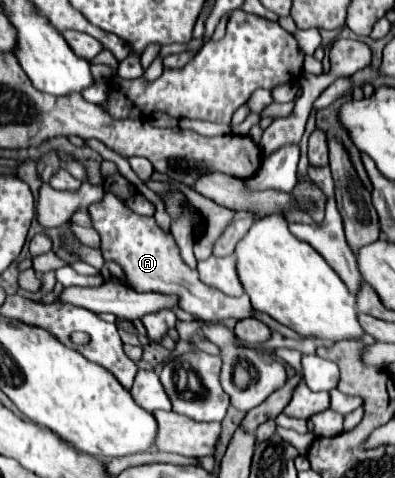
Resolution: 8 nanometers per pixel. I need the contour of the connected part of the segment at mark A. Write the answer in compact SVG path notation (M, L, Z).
M108 190L104 192L102 202L88 206L88 212L90 212L92 226L100 234L100 250L104 260L116 262L124 270L130 288L134 288L136 292L178 294L180 308L184 312L200 316L202 320L224 320L224 318L244 320L254 316L254 308L246 294L238 298L230 298L200 282L198 272L184 264L172 232L164 232L156 224L154 216L140 216L132 212L128 206L124 206L124 202L116 194Z

